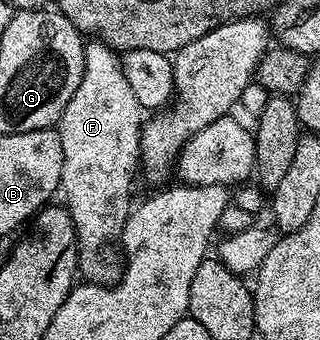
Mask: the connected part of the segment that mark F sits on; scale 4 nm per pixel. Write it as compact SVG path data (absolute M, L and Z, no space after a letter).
M90 40L85 47L83 79L79 79L79 87L75 87L75 95L71 95L71 103L67 103L60 121L55 126L63 143L60 190L61 195L65 197L63 203L71 215L76 231L78 274L86 284L111 287L117 285L124 277L120 266L104 267L98 249L105 241L120 238L123 227L126 226L126 221L132 213L131 187L135 175L137 176L141 159L142 124L141 104L139 99L135 99L135 91L131 91L131 86L123 75L118 54L102 41Z

